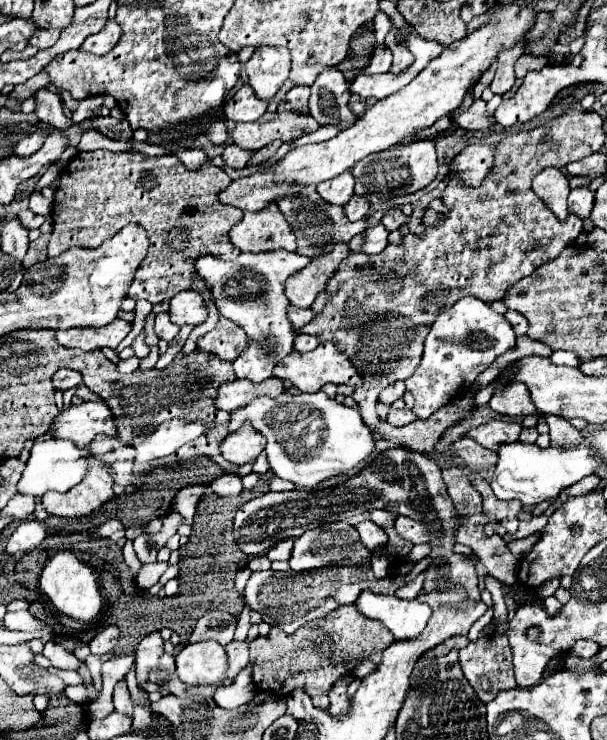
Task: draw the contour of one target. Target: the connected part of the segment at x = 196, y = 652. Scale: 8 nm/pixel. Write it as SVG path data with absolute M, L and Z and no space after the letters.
M216 641L188 643L176 655L178 677L188 685L216 685L224 681L226 651Z

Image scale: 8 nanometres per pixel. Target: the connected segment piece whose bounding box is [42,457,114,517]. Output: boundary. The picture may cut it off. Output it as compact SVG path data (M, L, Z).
M87 459L88 473L82 483L78 483L68 493L46 493L42 505L48 515L58 517L84 517L98 511L106 501L114 497L114 479L106 467L98 461Z

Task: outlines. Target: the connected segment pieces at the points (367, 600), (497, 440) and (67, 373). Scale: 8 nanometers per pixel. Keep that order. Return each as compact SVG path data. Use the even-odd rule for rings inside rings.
M372 591L360 593L354 605L364 617L384 623L398 641L418 637L432 615L432 609L418 599L404 601L392 595L376 595Z
M492 419L486 425L470 429L468 437L472 437L480 445L496 451L496 449L500 449L500 445L516 443L520 437L520 431L522 431L520 423L504 423L504 421Z
M58 369L52 377L52 383L54 383L54 389L68 391L68 389L78 387L82 383L82 375L78 371L72 371L72 369Z

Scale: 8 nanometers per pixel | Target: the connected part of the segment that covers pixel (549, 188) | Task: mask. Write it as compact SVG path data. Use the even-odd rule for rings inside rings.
M544 169L542 173L538 173L532 181L532 189L560 221L566 219L570 187L566 175L560 169Z

